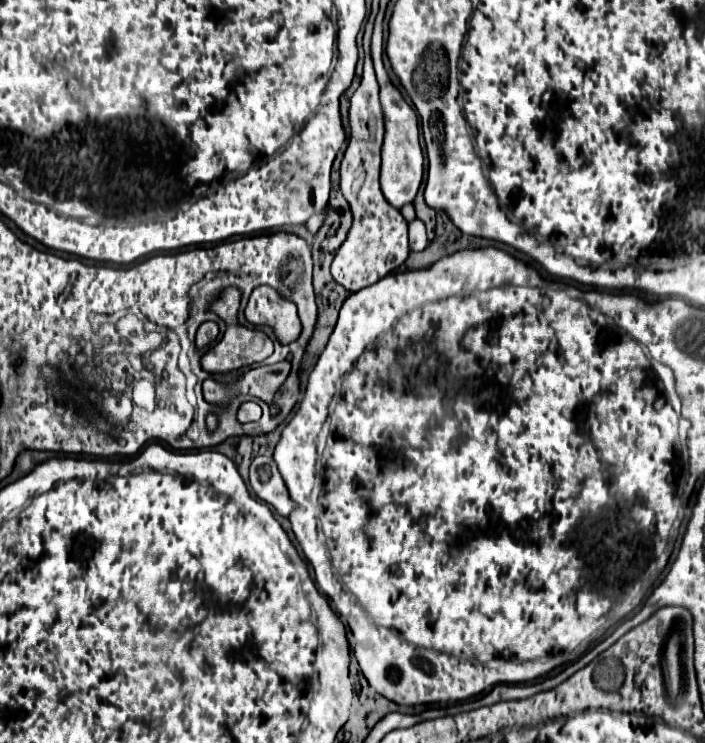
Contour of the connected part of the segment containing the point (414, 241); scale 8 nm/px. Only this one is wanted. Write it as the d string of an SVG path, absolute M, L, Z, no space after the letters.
M410 222L408 224L408 234L410 234L410 250L424 250L428 240L426 240L426 230L424 230L424 224L422 222Z

